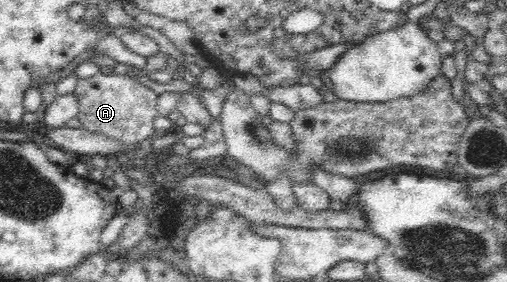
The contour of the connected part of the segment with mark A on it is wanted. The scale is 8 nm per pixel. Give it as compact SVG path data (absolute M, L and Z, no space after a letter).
M98 72L90 78L80 79L73 93L79 104L77 118L88 132L106 135L126 145L138 145L157 134L154 128L154 119L159 116L157 94L138 80L115 72L108 76Z

